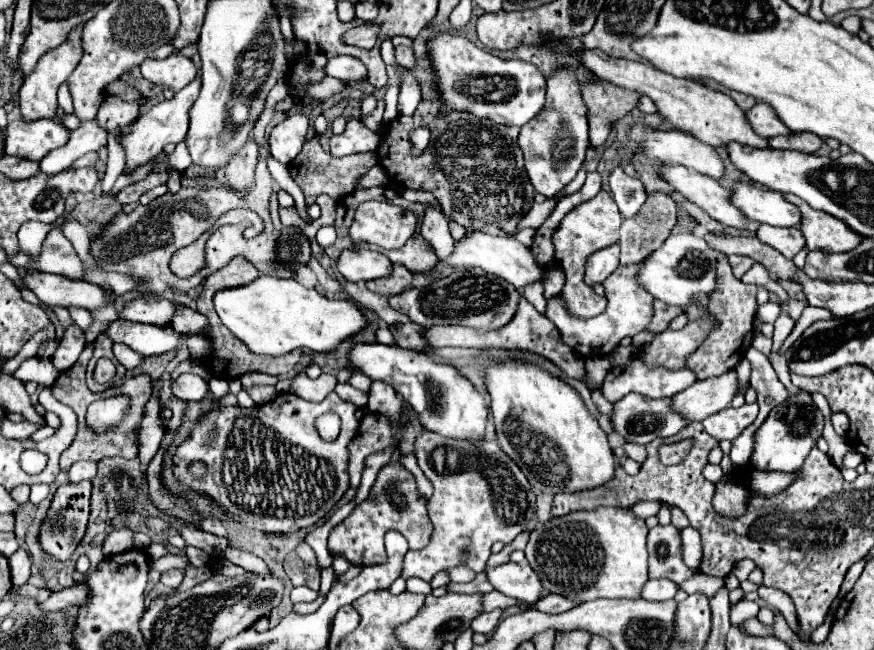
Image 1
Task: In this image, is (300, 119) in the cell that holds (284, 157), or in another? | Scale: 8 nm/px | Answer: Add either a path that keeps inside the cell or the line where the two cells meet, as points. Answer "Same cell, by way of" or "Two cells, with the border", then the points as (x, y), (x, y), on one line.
Same cell, by way of (283, 156)

